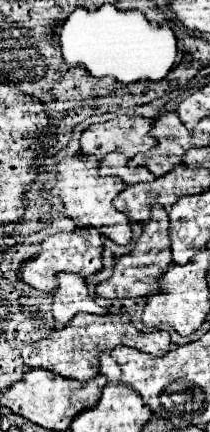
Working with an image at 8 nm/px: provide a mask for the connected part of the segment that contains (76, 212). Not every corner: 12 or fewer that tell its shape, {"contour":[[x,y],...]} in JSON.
{"contour":[[95,157],[57,165],[51,195],[77,229],[99,229],[117,245],[131,225],[113,207],[121,177],[95,177]]}

